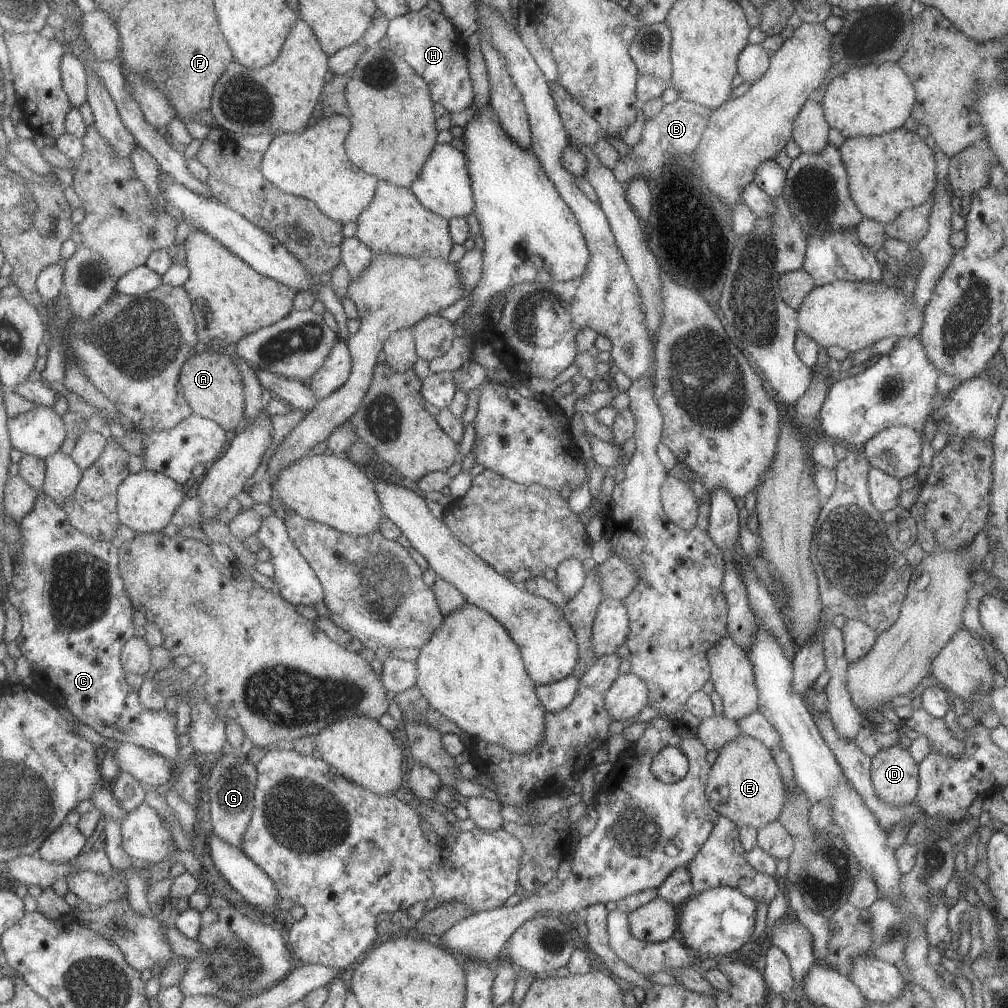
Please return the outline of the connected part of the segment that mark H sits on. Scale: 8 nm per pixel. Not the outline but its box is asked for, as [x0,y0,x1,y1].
[388,7,476,112]

